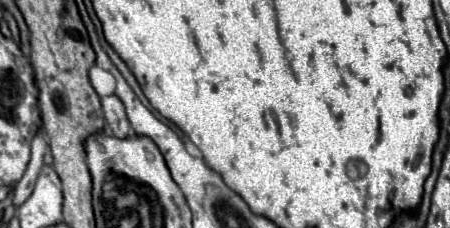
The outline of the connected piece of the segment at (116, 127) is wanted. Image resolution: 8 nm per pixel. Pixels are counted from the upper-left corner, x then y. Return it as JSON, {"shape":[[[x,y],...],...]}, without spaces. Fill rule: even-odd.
{"shape":[[[117,96],[103,98],[103,112],[105,112],[107,128],[113,136],[125,138],[125,136],[133,134],[133,130],[129,126],[129,120],[127,120],[127,114],[125,114],[125,108],[123,108],[123,104]]]}

